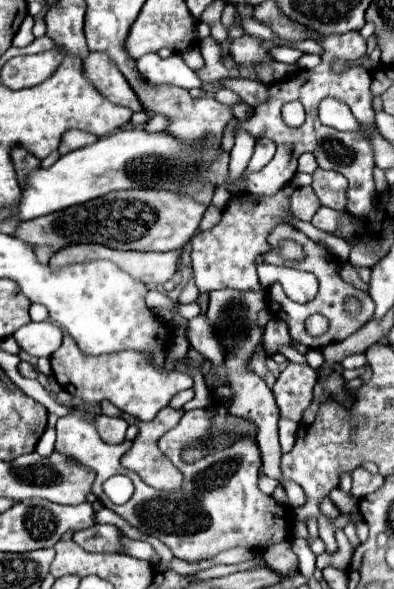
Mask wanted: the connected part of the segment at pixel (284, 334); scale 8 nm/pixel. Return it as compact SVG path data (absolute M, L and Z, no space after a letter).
M272 318L266 328L264 328L264 350L268 356L274 356L278 352L280 346L292 346L296 348L300 354L306 354L308 352L308 346L304 344L298 344L294 342L290 336L288 336L288 326L282 322L282 320L276 320Z

